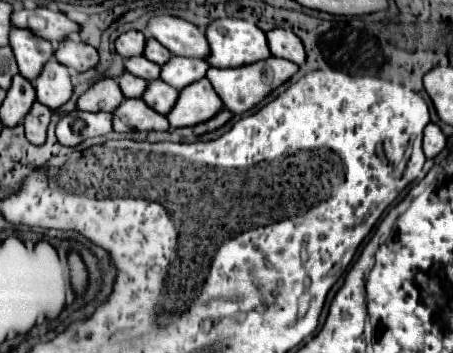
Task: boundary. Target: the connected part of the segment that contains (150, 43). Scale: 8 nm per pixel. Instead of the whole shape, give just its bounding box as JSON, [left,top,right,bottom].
[143,39,171,65]

